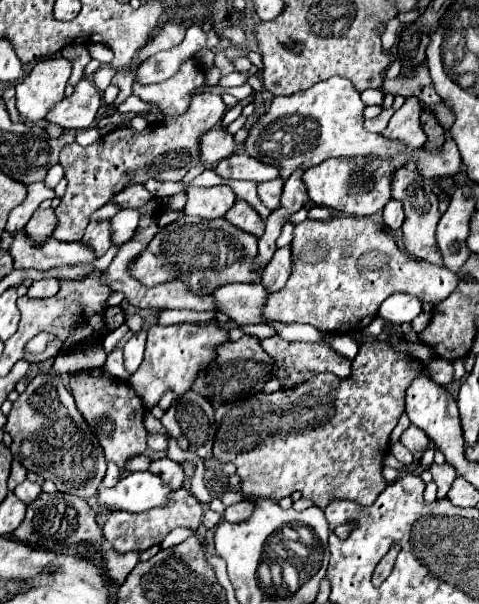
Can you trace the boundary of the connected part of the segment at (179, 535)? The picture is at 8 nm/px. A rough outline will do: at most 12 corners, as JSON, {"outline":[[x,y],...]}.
{"outline":[[174,529],[160,547],[172,547],[182,543],[186,537],[198,537],[206,543],[206,537],[192,529]]}

